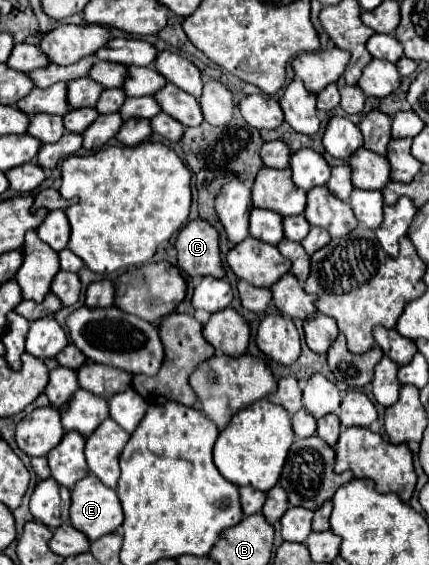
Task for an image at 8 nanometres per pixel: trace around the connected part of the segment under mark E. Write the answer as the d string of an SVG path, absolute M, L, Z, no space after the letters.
M93 473L81 479L71 493L71 523L75 529L85 533L89 541L95 541L107 533L117 531L117 527L123 523L123 509L117 491L103 485Z

